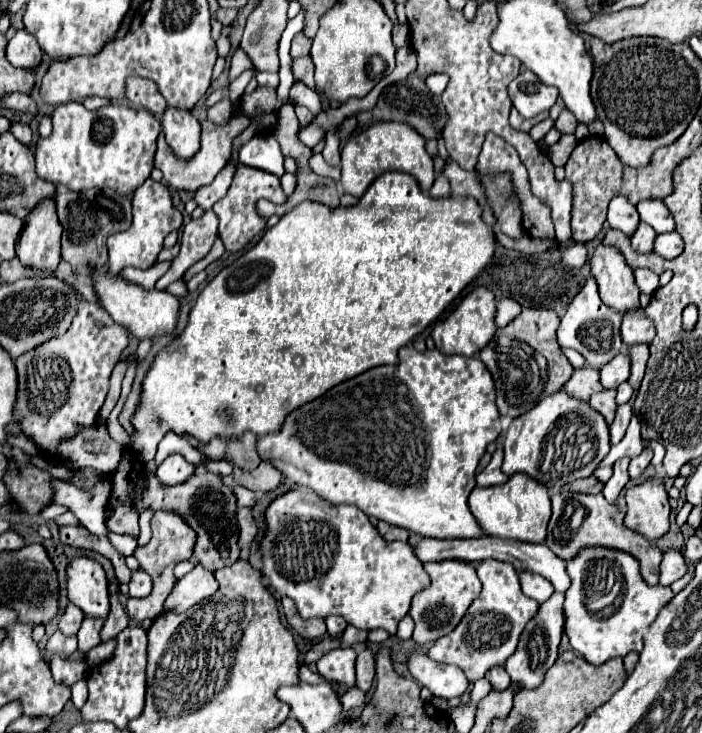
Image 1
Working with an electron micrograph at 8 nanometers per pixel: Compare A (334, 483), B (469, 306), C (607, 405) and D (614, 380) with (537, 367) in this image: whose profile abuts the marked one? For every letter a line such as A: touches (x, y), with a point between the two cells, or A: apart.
A: touches (494, 388)
B: touches (488, 343)
C: apart
D: apart

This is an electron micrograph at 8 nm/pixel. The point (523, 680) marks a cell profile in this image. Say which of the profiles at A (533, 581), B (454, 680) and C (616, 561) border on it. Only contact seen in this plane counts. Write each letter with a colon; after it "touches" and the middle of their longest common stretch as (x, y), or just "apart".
A: touches (547, 599)
B: apart
C: touches (564, 613)

